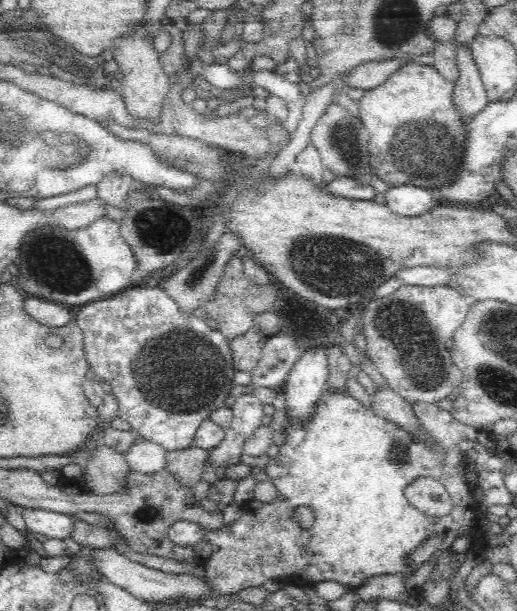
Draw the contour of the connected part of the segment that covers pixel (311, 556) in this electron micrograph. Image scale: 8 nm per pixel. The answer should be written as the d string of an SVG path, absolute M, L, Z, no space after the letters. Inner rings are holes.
M325 385L315 409L313 409L312 416L310 419L303 424L295 424L289 422L283 429L285 433L286 441L283 445L279 446L279 454L275 458L271 458L267 465L263 468L264 472L267 474L268 479L277 488L277 498L275 498L270 504L257 503L257 500L253 499L253 503L247 503L247 511L243 512L241 517L236 521L229 524L223 524L219 529L203 529L202 525L198 523L193 523L192 521L187 521L186 519L180 520L179 522L173 523L168 529L168 536L171 538L173 543L181 545L183 547L195 546L198 541L205 540L211 543L212 553L210 557L205 560L202 564L206 571L204 581L208 582L208 587L214 595L224 595L224 594L238 594L246 587L257 587L263 586L263 584L270 579L279 579L285 577L287 581L308 581L310 584L317 584L321 581L333 580L337 581L347 589L356 589L361 587L375 575L383 575L383 573L400 573L405 575L405 579L409 578L413 570L409 568L409 554L425 537L430 535L437 535L437 533L443 533L446 530L453 530L460 533L460 535L465 535L471 537L472 541L475 543L475 547L486 549L489 542L483 536L483 531L481 526L472 525L473 517L479 512L479 502L473 499L471 485L466 480L465 469L467 468L468 461L465 457L465 453L460 450L460 444L464 440L476 441L476 436L478 431L469 427L468 425L459 423L452 416L449 411L441 410L435 404L429 403L414 403L412 405L413 412L419 420L419 426L428 434L425 440L417 440L413 434L405 431L400 425L389 421L388 419L383 419L379 417L371 408L367 408L361 404L361 402L352 396L349 396L347 390L339 391L337 388L331 388L329 385ZM415 477L434 477L435 479L440 479L445 486L448 488L448 492L451 494L453 500L453 509L449 512L449 515L444 515L443 517L431 517L421 513L418 509L411 506L403 493L405 485L409 485L411 481L415 481ZM299 505L306 505L313 510L315 514L314 524L307 530L303 531L293 520L293 509L299 507Z

